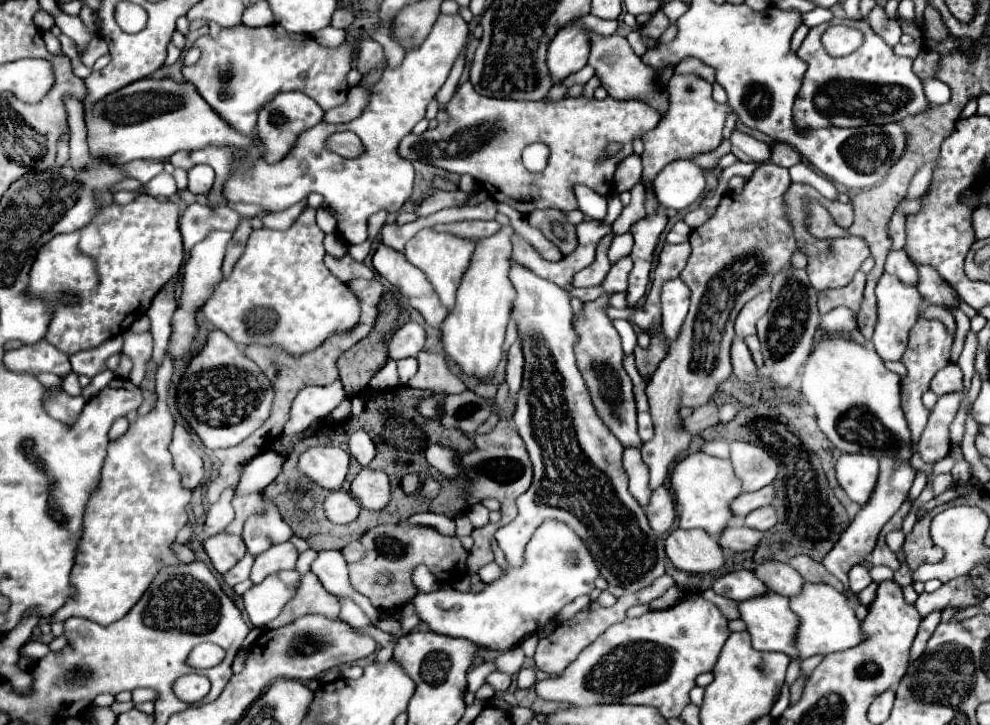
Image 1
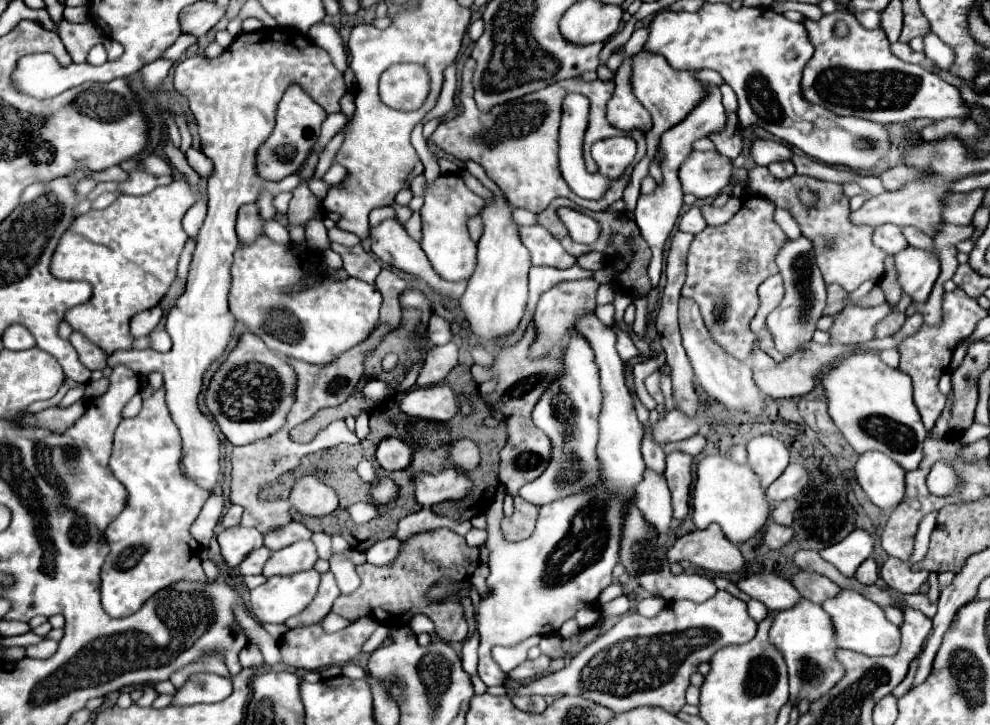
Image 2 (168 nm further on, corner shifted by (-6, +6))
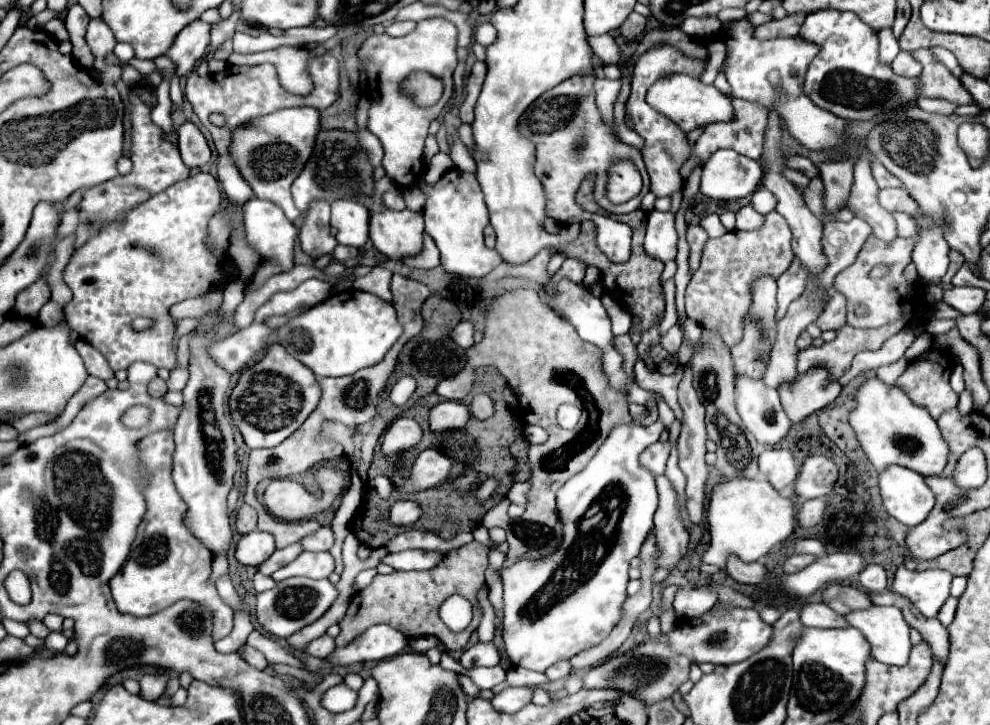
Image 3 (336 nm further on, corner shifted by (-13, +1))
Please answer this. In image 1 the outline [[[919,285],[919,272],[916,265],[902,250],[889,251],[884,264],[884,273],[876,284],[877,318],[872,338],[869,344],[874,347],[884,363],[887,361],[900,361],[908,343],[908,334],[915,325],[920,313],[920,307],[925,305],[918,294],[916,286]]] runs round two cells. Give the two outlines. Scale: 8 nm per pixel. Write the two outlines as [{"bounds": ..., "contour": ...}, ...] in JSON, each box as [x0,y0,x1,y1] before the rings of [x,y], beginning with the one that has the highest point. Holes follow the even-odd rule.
[{"bounds":[884,250,919,286],"contour":[[[902,250],[889,251],[884,264],[884,273],[892,274],[906,286],[919,285],[917,267]]]},{"bounds":[869,273,925,363],"contour":[[[883,273],[875,288],[877,318],[872,338],[869,344],[874,347],[884,363],[900,361],[908,343],[908,334],[915,325],[920,313],[920,307],[925,305],[918,294],[916,286],[906,286],[892,274]]]}]

